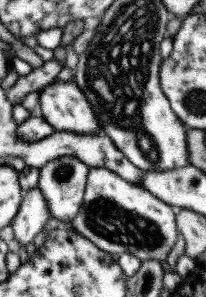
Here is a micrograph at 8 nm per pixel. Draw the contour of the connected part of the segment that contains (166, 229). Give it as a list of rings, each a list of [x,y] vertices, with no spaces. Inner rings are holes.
[[[91,167],[89,173],[87,173],[82,210],[77,212],[77,216],[73,218],[73,228],[78,234],[81,234],[100,250],[110,255],[121,255],[123,252],[129,252],[143,261],[149,259],[165,264],[165,258],[173,250],[179,236],[176,227],[176,214],[175,209],[169,204],[165,204],[159,198],[153,197],[150,192],[145,191],[143,188],[122,180],[117,173],[103,168]]]

